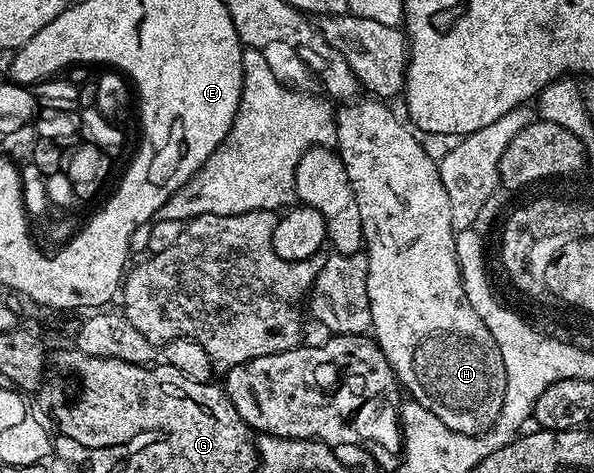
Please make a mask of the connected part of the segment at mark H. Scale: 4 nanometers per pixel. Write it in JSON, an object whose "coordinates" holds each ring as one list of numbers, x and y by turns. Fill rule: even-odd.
{"coordinates":[[351,100,337,111,334,123,336,124,336,153,344,164,344,172,348,172,348,180,352,184,352,196,356,196,356,204,360,207,360,224,362,225,362,241,364,243,364,253,368,260,366,269,366,295,370,301,370,325,372,327,372,337,377,342,379,348,384,352,388,364,394,370,394,377,407,390,409,397,415,402,419,402,432,416,437,416,452,432,461,434,480,434,483,430,489,430,498,421,502,404,504,402,504,392,506,391,506,369,502,363,502,357,498,351,496,340,488,332,488,328,480,316,468,304,468,296,464,292,462,283,462,269,456,256,456,244,454,235,456,233,452,225,452,208,448,208,448,192,444,192,444,184,440,180,438,162,424,147,418,143,419,135,405,121,401,122,387,103,382,100]]}

